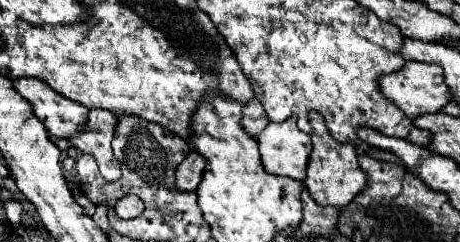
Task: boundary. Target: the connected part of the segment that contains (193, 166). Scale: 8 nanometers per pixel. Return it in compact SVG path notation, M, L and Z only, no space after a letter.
M191 151L187 155L187 159L179 165L177 169L177 181L179 181L179 189L183 191L195 191L197 185L201 183L203 171L205 171L205 157L199 155L197 151Z

